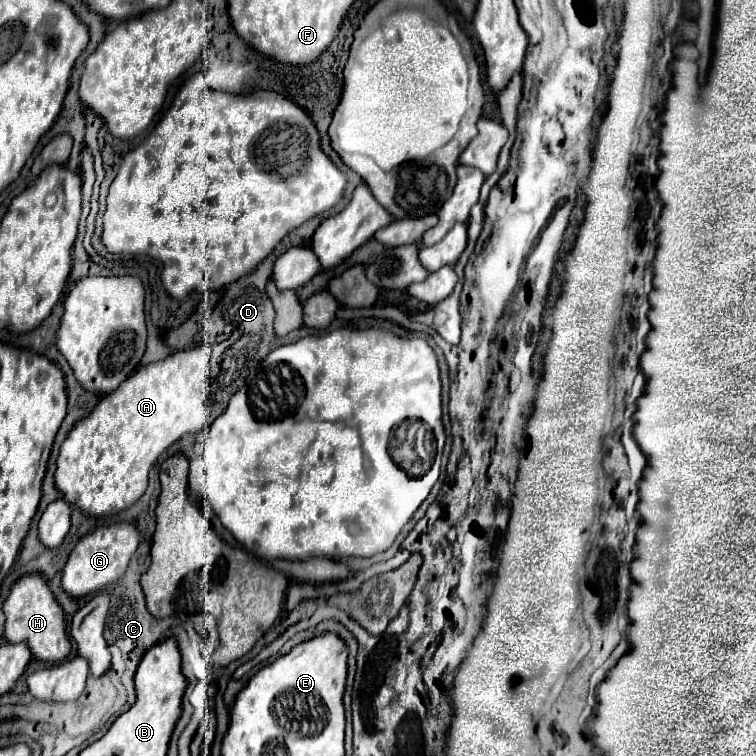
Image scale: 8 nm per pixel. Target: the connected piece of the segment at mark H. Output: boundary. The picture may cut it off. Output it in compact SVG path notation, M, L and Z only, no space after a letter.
M40 574L22 576L10 590L4 602L6 614L6 630L4 636L8 642L26 642L32 654L42 662L58 662L64 660L70 652L70 642L66 638L66 622L60 604L50 592L46 580Z

